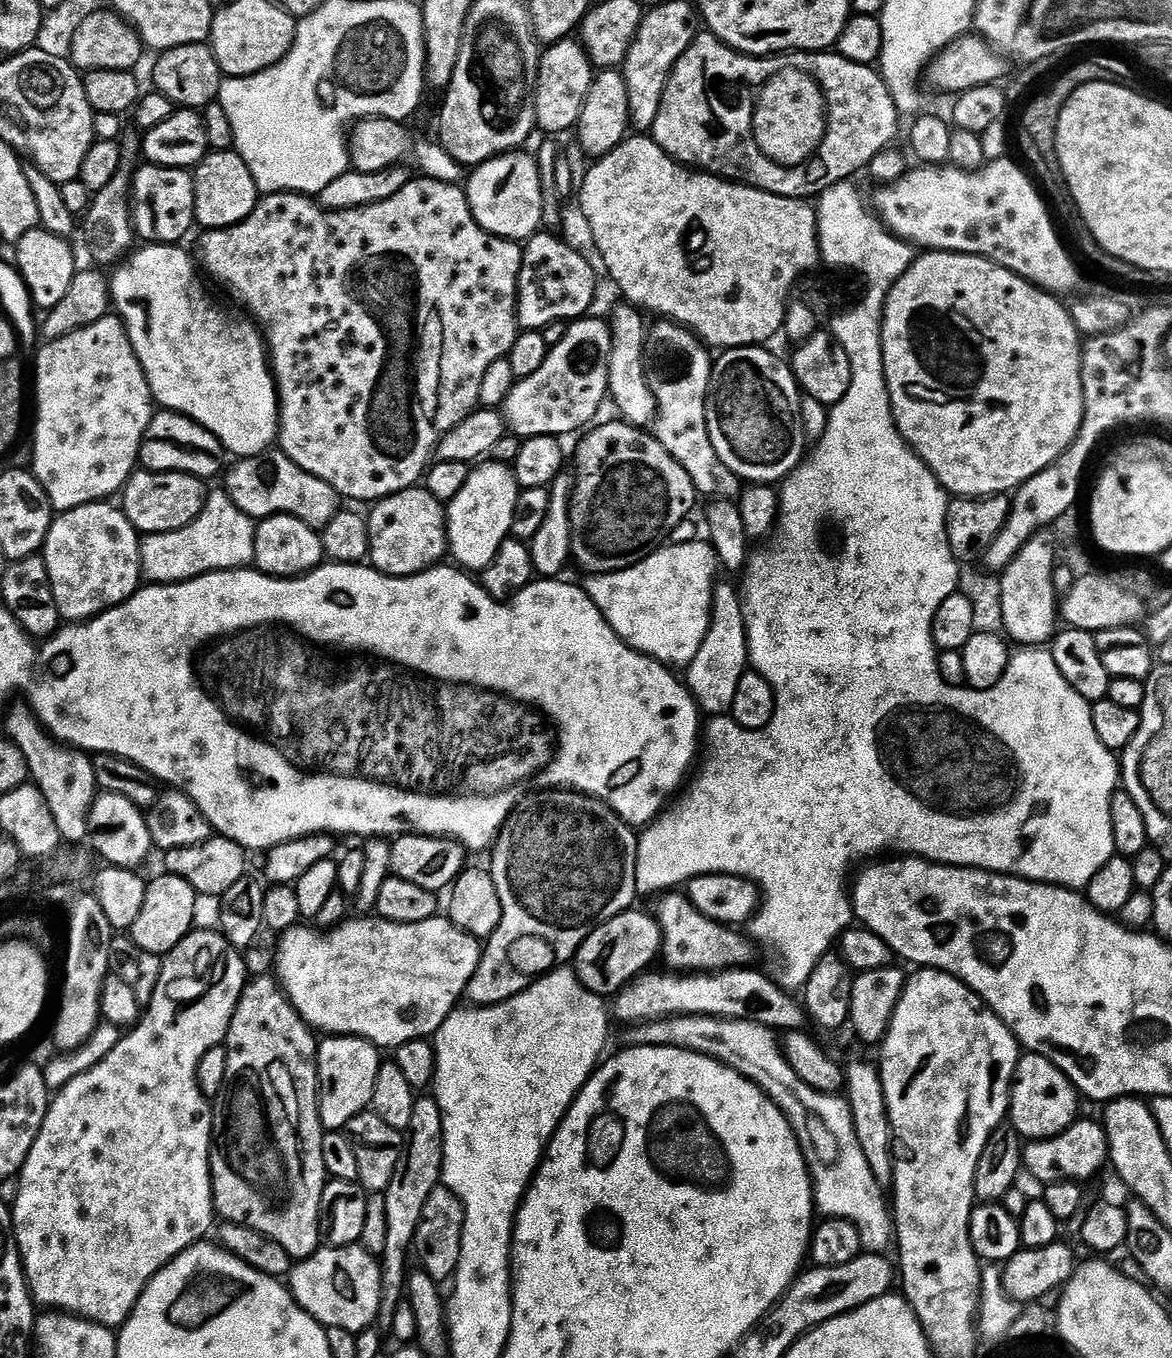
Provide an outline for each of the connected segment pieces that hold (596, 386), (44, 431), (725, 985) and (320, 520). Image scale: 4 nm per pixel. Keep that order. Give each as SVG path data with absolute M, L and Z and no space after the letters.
M581 318L569 323L568 336L551 345L550 351L534 374L517 379L512 385L512 393L502 405L502 415L509 429L516 428L515 435L520 438L529 436L555 436L565 438L579 428L587 429L592 419L600 412L604 399L609 399L608 357L611 354L611 326L607 319L588 320Z
M109 314L103 320L94 322L85 328L79 328L73 332L67 332L65 336L59 336L56 340L47 341L43 345L40 357L36 360L36 445L32 448L31 471L46 490L53 509L57 513L69 512L83 504L94 504L107 501L112 495L119 493L133 472L137 471L140 459L140 448L144 445L144 437L148 434L148 427L154 415L154 397L152 387L148 385L148 376L144 373L144 367L140 364L136 351L128 340L128 330L123 320Z
M748 966L705 970L695 974L645 970L616 993L615 1019L617 1016L627 1026L635 1026L650 1020L667 1021L674 1016L718 1016L726 1020L753 1020L783 1033L801 1031L809 1023L803 1003L799 999L792 1000L793 993L781 987L775 979L772 981L770 977L752 970Z
M265 454L250 456L235 461L232 469L229 467L228 497L242 509L253 521L259 522L267 516L297 516L312 528L323 530L341 507L342 500L330 485L322 482L314 474L299 468L288 456L283 454Z

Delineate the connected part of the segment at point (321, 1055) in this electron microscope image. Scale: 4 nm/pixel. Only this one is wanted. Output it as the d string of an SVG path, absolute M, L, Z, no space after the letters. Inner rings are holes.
M329 1035L319 1041L316 1069L320 1071L320 1120L328 1130L347 1129L358 1113L365 1111L374 1098L374 1084L382 1063L381 1049L363 1036Z

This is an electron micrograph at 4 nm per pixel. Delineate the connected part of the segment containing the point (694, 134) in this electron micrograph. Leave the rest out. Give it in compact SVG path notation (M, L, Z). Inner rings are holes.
M704 30L701 31L700 36L697 35L692 41L692 45L681 54L678 58L678 62L673 66L672 71L668 74L668 84L664 87L664 97L660 103L660 109L656 115L656 121L653 122L650 135L653 140L656 141L658 146L662 146L662 150L666 150L669 156L674 157L674 159L680 161L681 164L685 166L691 166L696 170L707 170L717 176L723 176L725 178L735 178L737 181L750 184L753 188L761 188L767 192L773 192L779 196L795 196L797 198L812 198L817 194L824 191L826 188L826 182L814 182L812 178L808 178L808 166L798 174L798 172L792 172L792 170L780 170L780 164L774 164L770 162L767 151L756 141L756 99L760 96L760 91L767 89L769 87L768 79L774 78L778 68L782 68L784 64L790 66L790 64L800 64L802 68L806 70L812 70L816 76L818 76L818 86L816 90L820 92L820 98L822 98L822 104L824 106L832 106L832 128L830 128L830 138L826 140L826 146L824 146L824 154L820 152L822 160L830 166L832 170L832 178L828 178L828 188L840 183L842 180L846 180L855 177L855 172L862 168L862 170L867 169L872 159L884 148L889 147L897 139L894 134L894 128L902 128L902 124L894 124L894 122L902 122L902 116L894 116L894 109L898 107L898 102L890 102L890 98L894 95L893 89L888 89L884 85L885 77L881 75L875 67L866 64L856 64L852 60L848 60L845 56L841 56L832 50L821 50L819 52L793 52L791 54L780 54L775 58L761 58L758 56L750 56L743 52L737 52L735 48L729 48L723 40L713 36L711 32Z

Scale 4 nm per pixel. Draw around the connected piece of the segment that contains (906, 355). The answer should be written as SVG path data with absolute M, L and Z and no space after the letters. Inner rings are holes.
M935 250L925 251L917 255L912 264L902 274L902 278L896 280L896 285L890 290L890 294L884 303L884 325L882 326L882 354L884 355L884 377L888 383L888 393L892 403L892 417L896 419L896 430L902 434L902 438L908 445L917 452L926 462L926 466L936 477L944 488L945 492L956 498L983 498L985 496L999 496L1001 494L1012 494L1026 483L1028 479L1034 478L1040 472L1044 472L1054 462L1059 461L1067 448L1072 447L1074 438L1078 430L1082 428L1082 418L1085 416L1085 394L1082 390L1082 335L1076 328L1072 315L1067 307L1059 304L1057 297L1053 293L1046 292L1042 288L1023 280L1021 276L1015 276L1011 270L997 264L994 260L988 260L984 256L967 256L964 252L937 252Z

